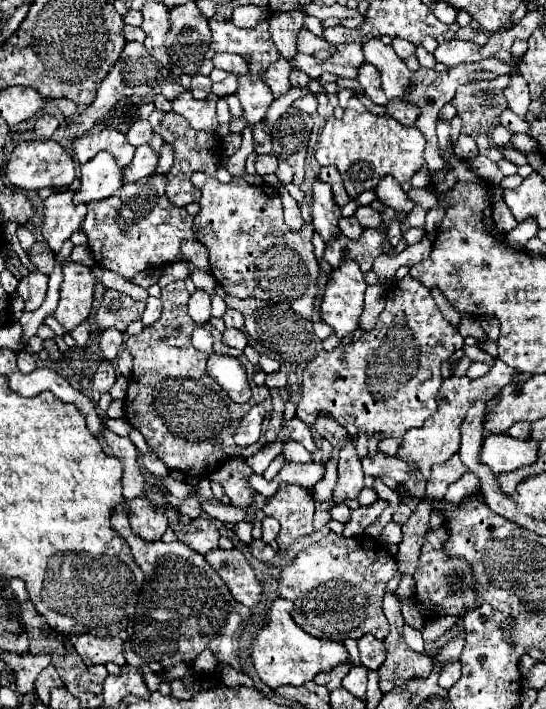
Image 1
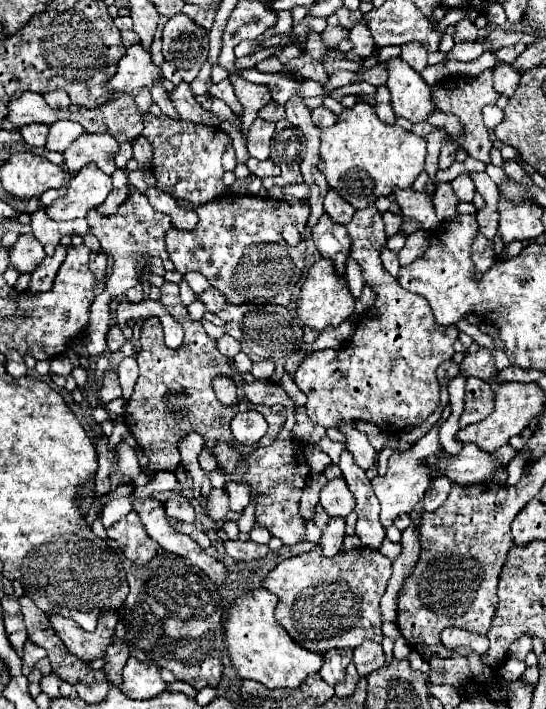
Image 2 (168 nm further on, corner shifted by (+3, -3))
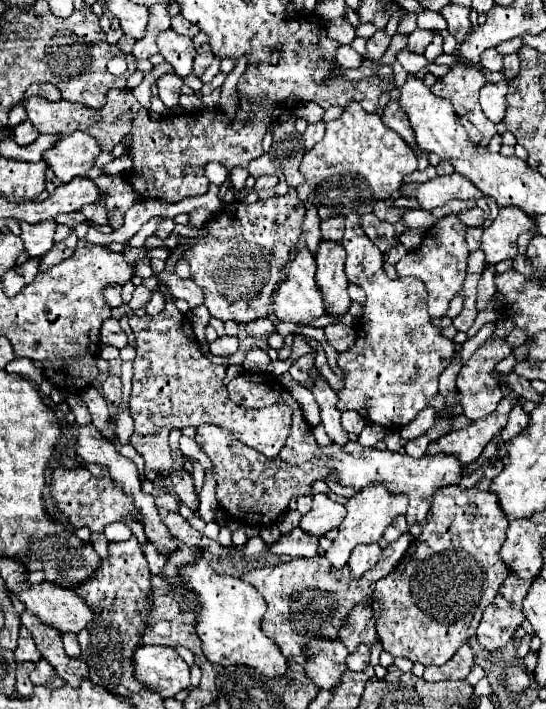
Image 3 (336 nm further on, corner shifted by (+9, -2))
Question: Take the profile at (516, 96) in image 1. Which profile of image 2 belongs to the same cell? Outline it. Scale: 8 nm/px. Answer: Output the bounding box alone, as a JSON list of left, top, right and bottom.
[494,63,520,95]

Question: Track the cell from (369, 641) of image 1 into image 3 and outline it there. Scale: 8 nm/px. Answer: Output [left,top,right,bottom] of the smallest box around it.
[346,646,370,672]

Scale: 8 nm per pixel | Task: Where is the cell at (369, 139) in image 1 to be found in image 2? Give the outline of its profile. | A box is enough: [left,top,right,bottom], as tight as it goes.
[318,101,426,209]

